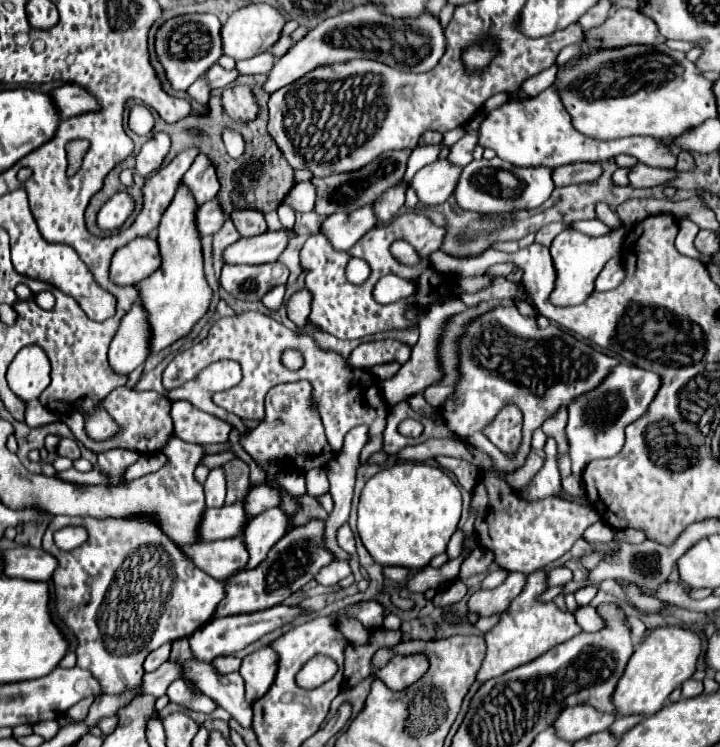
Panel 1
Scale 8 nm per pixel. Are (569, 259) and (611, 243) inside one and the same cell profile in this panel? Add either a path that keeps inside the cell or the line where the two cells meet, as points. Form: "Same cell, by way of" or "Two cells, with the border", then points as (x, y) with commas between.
Same cell, by way of (590, 255)

